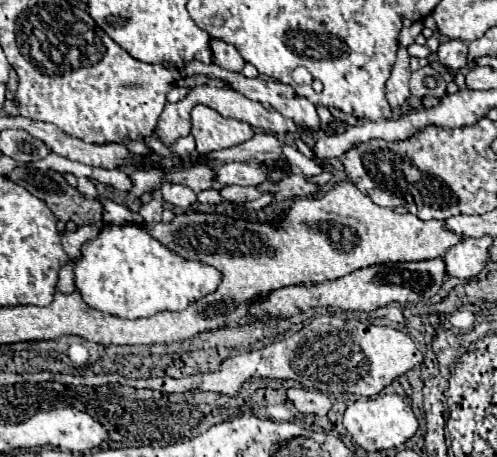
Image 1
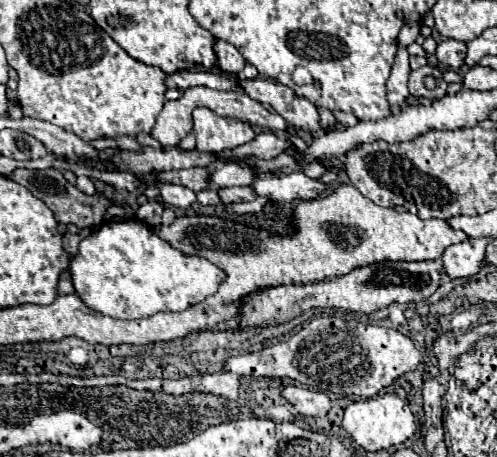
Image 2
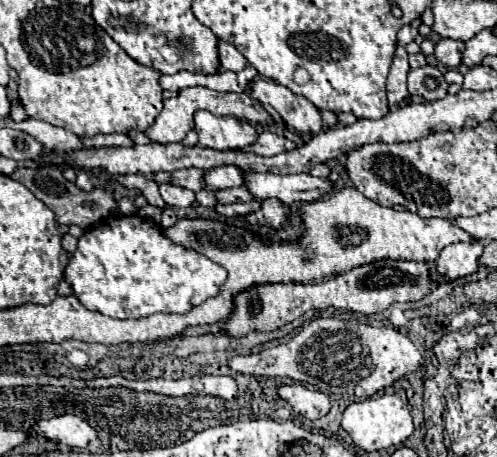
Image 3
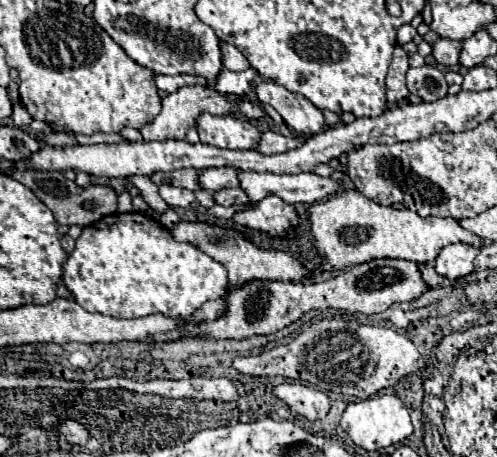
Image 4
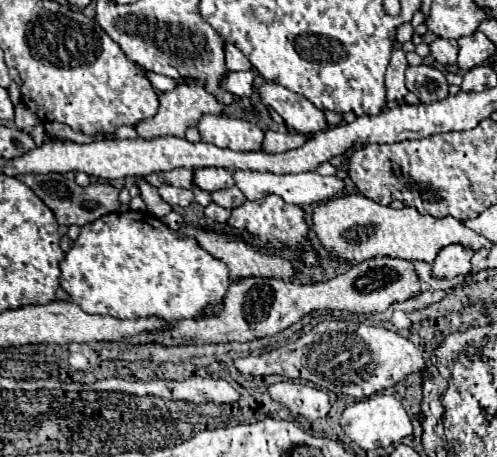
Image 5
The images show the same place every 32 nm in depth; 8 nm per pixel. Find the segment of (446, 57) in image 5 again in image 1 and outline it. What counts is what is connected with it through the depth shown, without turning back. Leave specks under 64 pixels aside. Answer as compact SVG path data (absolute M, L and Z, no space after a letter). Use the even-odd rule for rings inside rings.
M444 40L438 46L438 62L448 70L460 70L468 64L468 46L462 40Z

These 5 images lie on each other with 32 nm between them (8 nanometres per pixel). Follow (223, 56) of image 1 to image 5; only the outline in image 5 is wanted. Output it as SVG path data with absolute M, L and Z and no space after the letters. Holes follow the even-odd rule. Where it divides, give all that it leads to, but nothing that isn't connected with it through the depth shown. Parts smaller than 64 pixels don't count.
M226 44L226 66L228 70L234 70L234 72L240 72L240 70L252 70L252 64L248 62L246 56L242 56L242 52L232 46L232 44Z

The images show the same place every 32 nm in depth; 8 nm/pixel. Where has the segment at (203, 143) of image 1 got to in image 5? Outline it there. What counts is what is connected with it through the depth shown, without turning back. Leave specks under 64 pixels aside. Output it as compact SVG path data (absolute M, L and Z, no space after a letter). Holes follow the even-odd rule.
M204 114L202 120L198 122L198 130L204 142L216 144L218 148L258 152L262 150L264 142L264 132L256 124L232 116Z

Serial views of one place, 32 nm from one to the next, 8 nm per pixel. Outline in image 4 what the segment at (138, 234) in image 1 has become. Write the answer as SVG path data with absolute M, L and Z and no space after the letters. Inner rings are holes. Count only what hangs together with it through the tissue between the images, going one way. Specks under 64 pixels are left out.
M142 212L110 214L84 226L76 248L62 264L62 284L86 310L112 318L164 314L188 318L204 302L226 294L226 266L190 242L178 242L156 218Z

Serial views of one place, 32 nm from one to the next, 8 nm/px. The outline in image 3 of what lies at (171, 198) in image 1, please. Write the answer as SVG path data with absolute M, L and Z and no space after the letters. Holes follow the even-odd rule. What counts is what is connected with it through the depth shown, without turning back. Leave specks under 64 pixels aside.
M172 184L160 186L160 196L172 208L186 208L196 200L192 190L186 190L186 188L180 188L180 186L172 186Z

